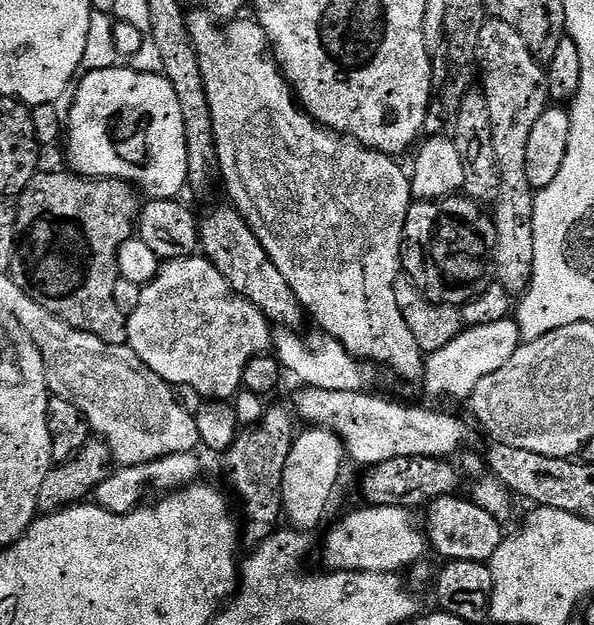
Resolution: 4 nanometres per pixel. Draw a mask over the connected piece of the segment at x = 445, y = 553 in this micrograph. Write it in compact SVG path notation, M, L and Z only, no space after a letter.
M459 494L438 496L427 504L423 526L426 528L426 543L449 561L470 560L489 562L504 538L499 521L475 504L473 500L459 499Z

